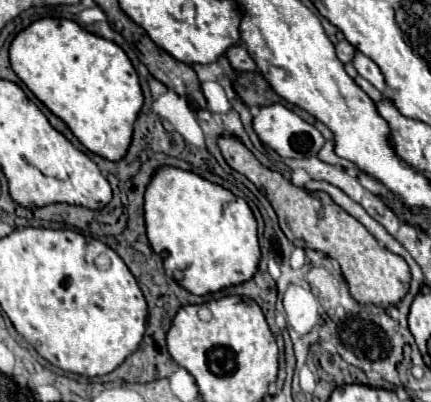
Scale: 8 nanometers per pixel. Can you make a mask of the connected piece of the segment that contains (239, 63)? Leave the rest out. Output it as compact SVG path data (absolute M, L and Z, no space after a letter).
M230 46L226 50L226 58L230 60L232 68L236 68L236 70L256 70L254 60L248 56L244 46Z

